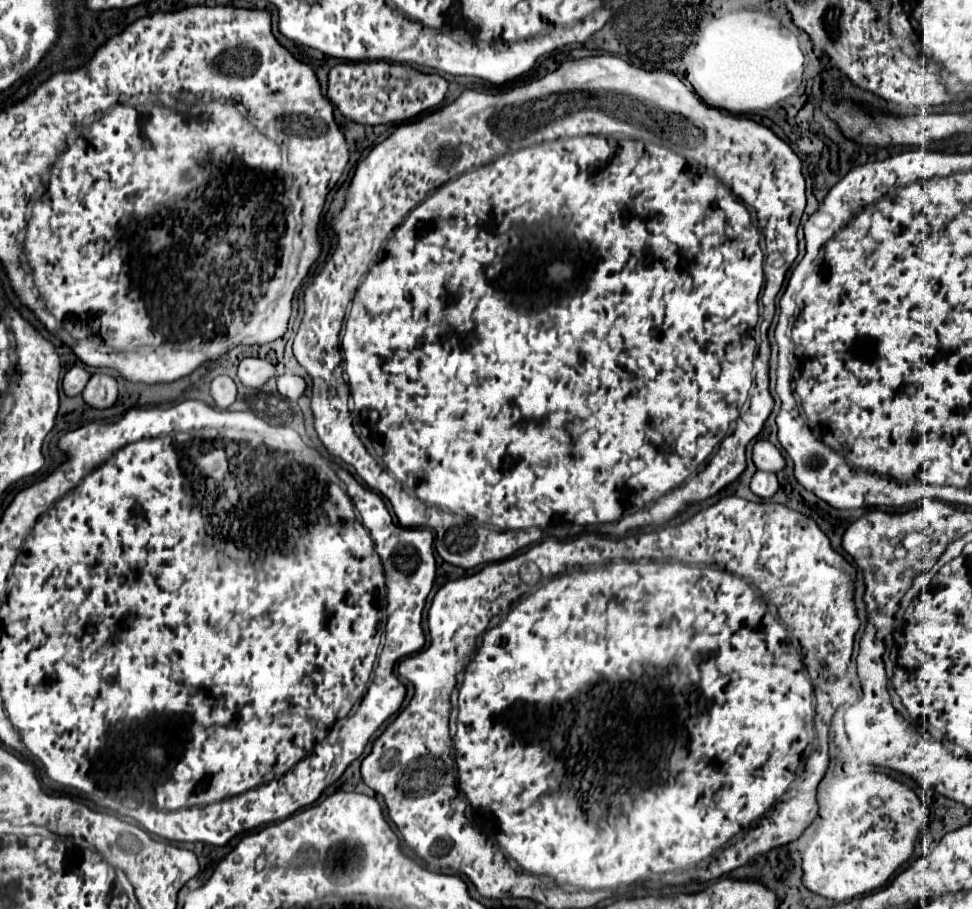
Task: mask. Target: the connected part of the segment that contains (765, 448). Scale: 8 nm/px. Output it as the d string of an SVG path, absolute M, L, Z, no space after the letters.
M758 440L754 444L754 456L752 456L754 464L758 470L764 470L764 472L780 472L784 466L786 466L786 460L782 458L780 450L770 444L768 440Z

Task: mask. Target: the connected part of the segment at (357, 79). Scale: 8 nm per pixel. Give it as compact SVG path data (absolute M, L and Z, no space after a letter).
M350 62L338 64L328 76L328 98L350 120L362 124L404 122L416 114L438 106L444 100L448 82L440 74L424 74L412 66L394 66L388 62Z

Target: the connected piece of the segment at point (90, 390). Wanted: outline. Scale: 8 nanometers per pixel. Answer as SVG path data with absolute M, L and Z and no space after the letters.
M94 374L82 392L84 402L100 410L110 408L116 402L116 396L118 396L116 380L108 374Z

